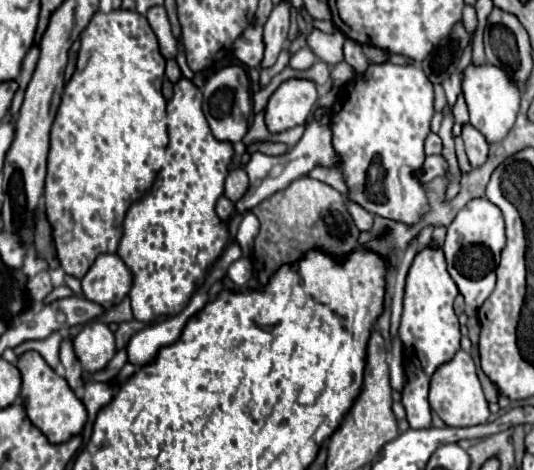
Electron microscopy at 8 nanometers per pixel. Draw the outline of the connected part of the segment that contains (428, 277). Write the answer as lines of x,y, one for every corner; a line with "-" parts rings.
426,245
422,251
416,253
406,277
404,313
398,331
400,341
404,345
404,371
406,371
402,405
406,409
406,419
412,429
428,429
432,425
432,409
428,403
432,373
436,373
440,365
448,363
460,349
460,325
452,307
456,295
458,289
446,269
444,251
440,247

